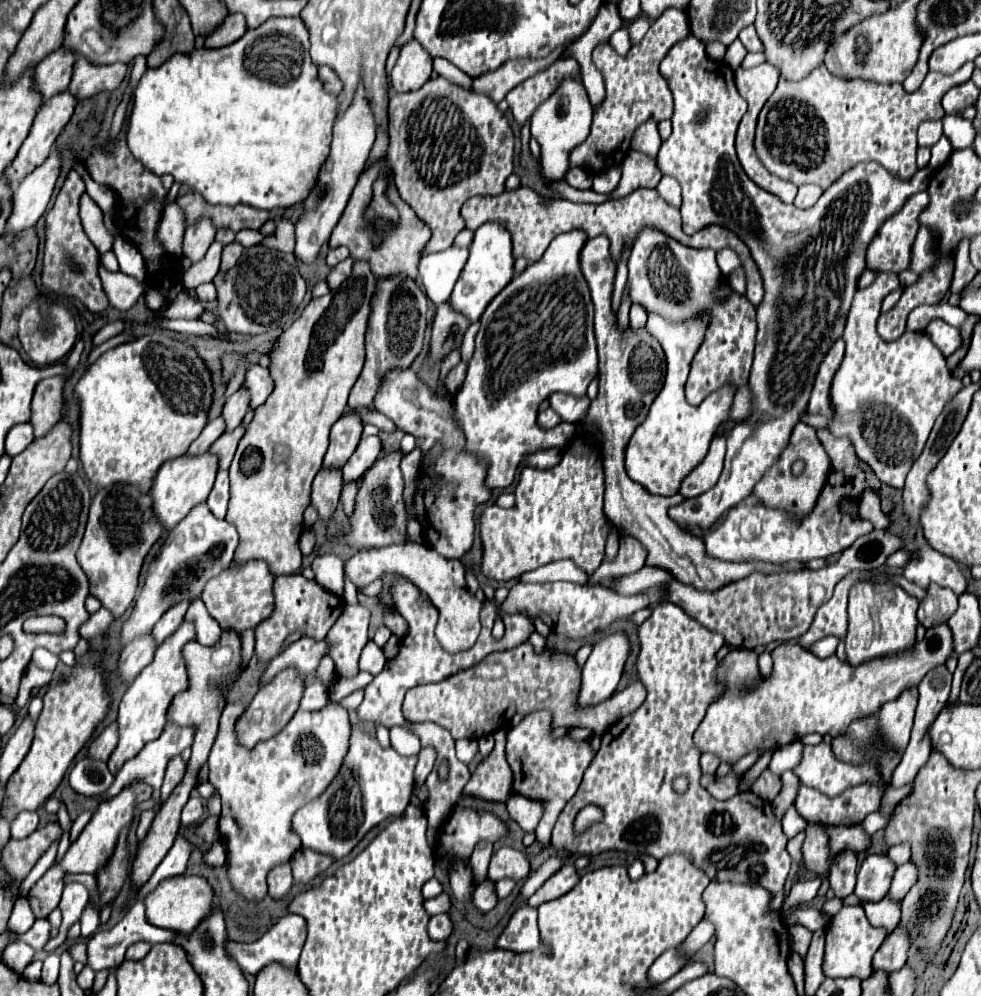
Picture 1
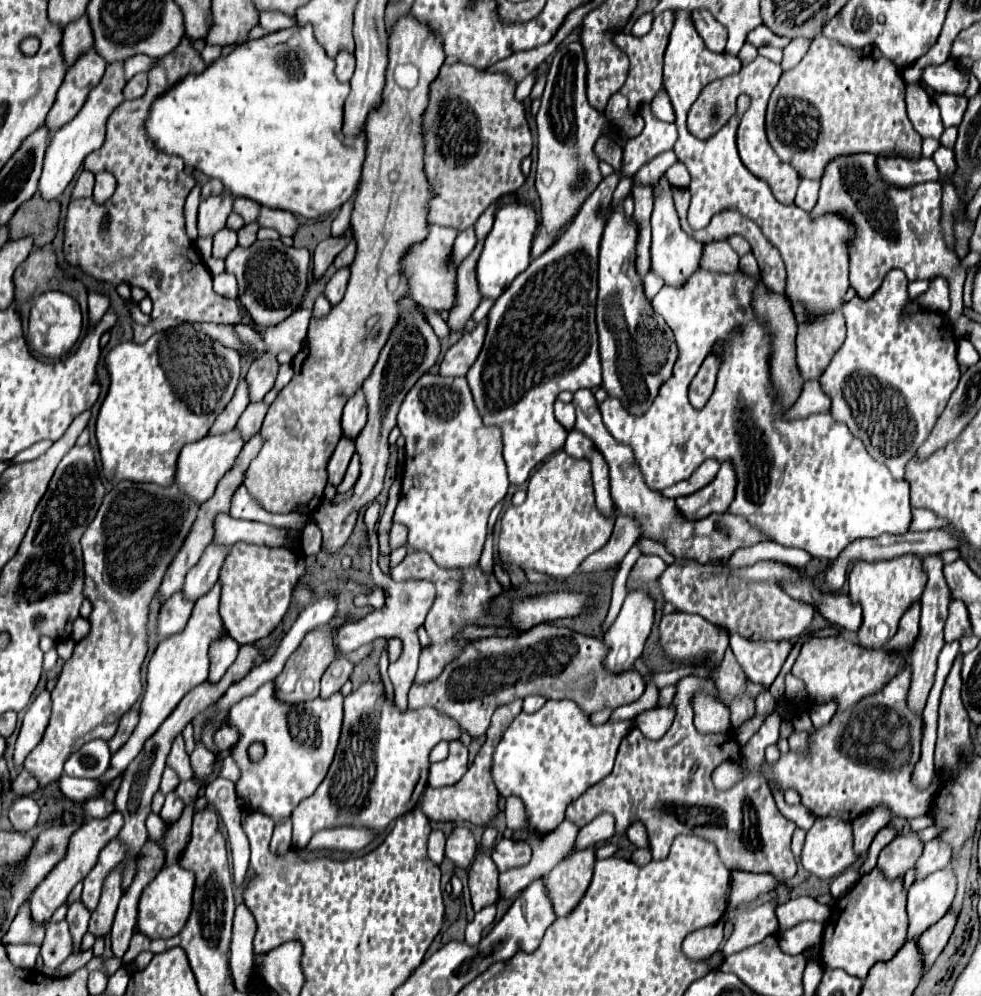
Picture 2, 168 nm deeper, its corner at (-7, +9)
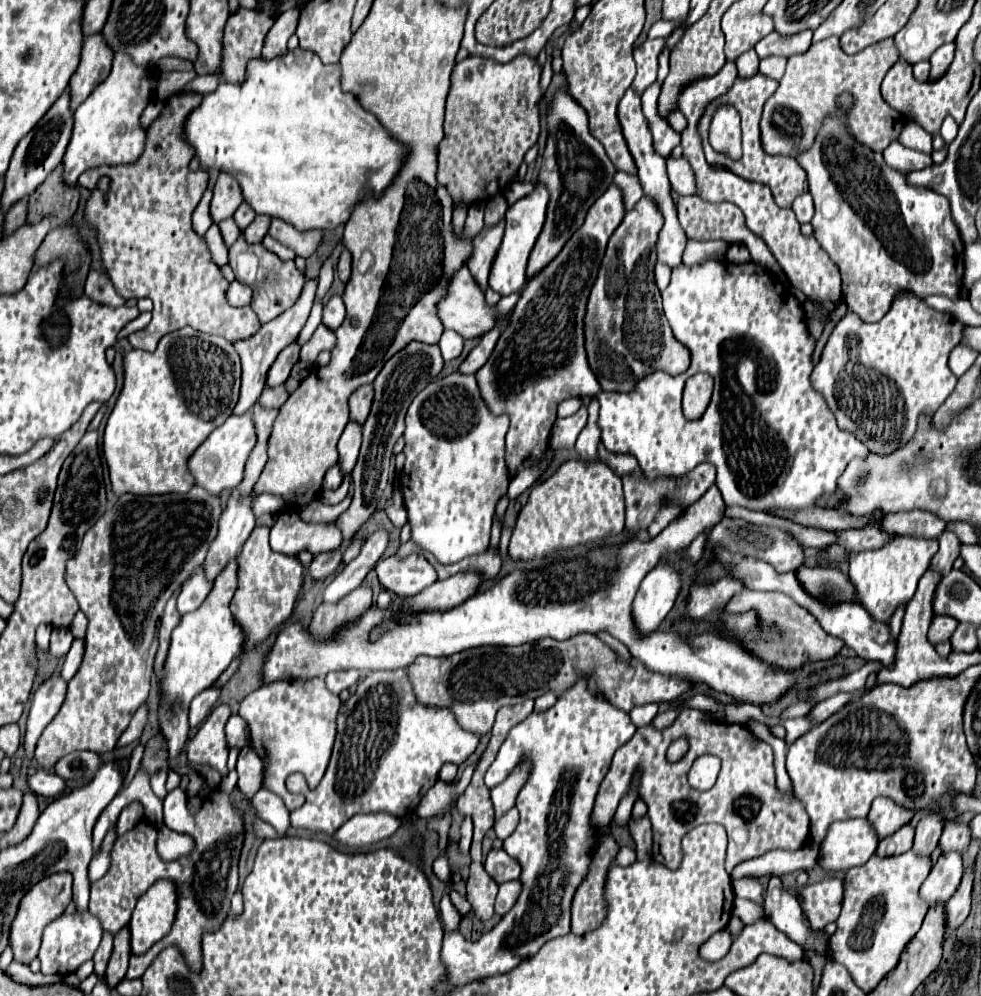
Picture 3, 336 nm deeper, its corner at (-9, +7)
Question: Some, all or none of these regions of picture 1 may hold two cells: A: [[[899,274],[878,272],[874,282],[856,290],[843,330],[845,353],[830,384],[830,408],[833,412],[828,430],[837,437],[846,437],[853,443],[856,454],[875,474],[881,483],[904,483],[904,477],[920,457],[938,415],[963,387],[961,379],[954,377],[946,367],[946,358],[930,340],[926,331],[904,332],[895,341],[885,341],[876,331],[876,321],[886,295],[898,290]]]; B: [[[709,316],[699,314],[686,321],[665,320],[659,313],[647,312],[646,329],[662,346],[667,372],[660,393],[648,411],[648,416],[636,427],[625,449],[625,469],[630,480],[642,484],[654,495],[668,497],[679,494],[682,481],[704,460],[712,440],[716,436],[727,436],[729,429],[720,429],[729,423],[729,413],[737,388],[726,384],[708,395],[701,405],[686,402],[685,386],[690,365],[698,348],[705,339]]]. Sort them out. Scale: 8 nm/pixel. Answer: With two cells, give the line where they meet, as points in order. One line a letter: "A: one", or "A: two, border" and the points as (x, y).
A: one
B: one

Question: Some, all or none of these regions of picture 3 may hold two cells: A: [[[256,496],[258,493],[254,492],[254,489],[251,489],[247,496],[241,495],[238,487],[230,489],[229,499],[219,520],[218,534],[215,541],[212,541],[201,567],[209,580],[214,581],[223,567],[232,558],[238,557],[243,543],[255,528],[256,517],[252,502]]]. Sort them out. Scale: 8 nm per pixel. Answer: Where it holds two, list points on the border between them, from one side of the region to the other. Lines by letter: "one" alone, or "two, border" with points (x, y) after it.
A: one

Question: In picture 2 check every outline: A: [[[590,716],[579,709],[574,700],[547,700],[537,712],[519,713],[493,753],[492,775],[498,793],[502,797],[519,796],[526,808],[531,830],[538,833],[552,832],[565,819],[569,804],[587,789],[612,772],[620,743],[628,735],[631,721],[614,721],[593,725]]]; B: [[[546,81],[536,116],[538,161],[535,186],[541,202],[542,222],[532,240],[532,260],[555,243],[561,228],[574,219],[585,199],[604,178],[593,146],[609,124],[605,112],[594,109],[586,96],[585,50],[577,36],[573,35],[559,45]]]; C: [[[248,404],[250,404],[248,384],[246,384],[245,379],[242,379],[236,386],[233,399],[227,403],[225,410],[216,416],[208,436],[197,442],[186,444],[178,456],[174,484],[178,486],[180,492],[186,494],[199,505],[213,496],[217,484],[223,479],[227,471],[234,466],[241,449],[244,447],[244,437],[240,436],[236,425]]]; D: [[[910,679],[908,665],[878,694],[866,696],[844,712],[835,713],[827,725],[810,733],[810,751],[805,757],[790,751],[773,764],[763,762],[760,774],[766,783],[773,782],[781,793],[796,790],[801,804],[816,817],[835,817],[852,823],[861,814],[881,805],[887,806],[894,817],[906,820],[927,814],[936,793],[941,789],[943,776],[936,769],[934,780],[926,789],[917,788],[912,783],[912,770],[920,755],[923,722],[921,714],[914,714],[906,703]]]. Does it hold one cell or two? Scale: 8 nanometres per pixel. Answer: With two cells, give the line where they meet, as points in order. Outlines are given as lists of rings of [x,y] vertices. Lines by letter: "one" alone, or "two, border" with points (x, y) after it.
A: one
B: one
C: two, border (235, 429), (221, 433), (208, 435)
D: one

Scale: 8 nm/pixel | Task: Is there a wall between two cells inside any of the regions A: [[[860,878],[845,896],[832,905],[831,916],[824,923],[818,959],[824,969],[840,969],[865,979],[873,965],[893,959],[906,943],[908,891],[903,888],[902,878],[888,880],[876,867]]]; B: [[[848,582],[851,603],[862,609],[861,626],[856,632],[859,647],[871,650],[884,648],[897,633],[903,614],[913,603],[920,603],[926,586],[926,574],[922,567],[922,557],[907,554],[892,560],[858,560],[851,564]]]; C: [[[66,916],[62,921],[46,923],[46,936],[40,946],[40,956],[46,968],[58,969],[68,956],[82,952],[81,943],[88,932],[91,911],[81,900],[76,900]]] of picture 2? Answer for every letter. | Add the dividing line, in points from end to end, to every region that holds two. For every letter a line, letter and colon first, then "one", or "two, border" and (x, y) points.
A: one
B: one
C: two, border (66, 919), (65, 921), (71, 936), (72, 953)

